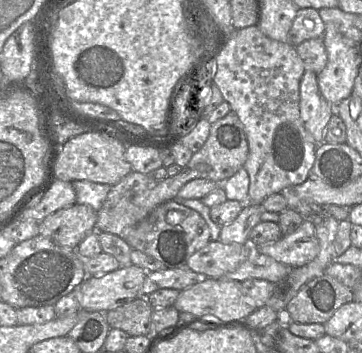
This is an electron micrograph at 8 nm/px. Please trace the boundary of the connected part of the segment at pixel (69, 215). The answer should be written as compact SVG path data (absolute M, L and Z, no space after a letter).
M75 203L59 209L40 222L40 235L60 246L77 248L90 232L96 230L97 212Z

